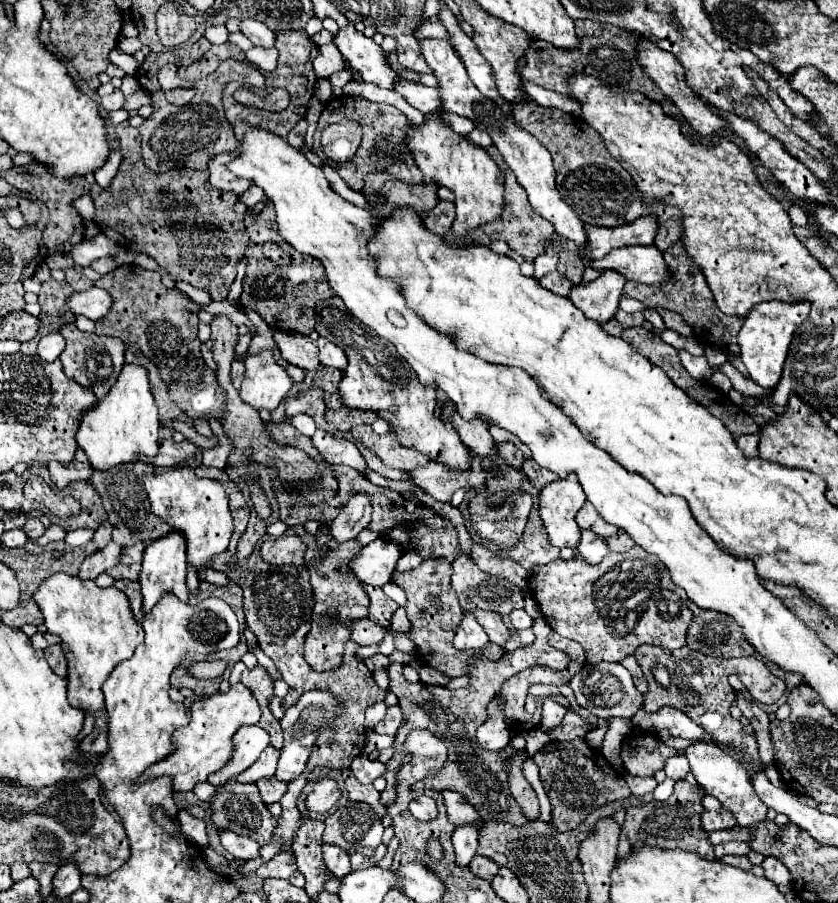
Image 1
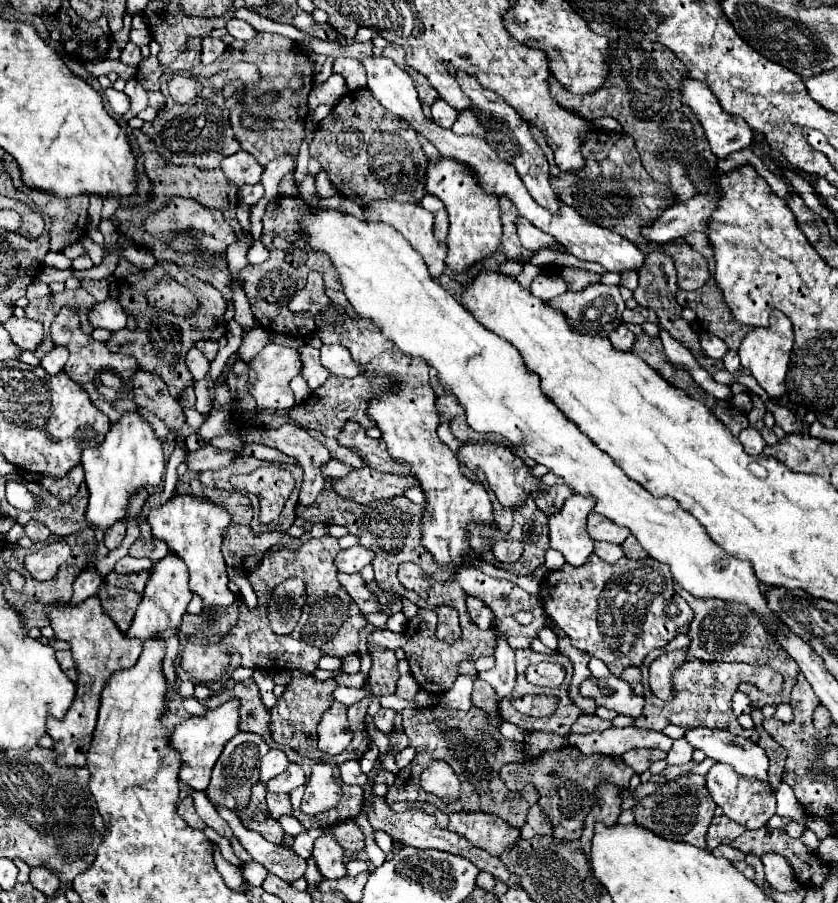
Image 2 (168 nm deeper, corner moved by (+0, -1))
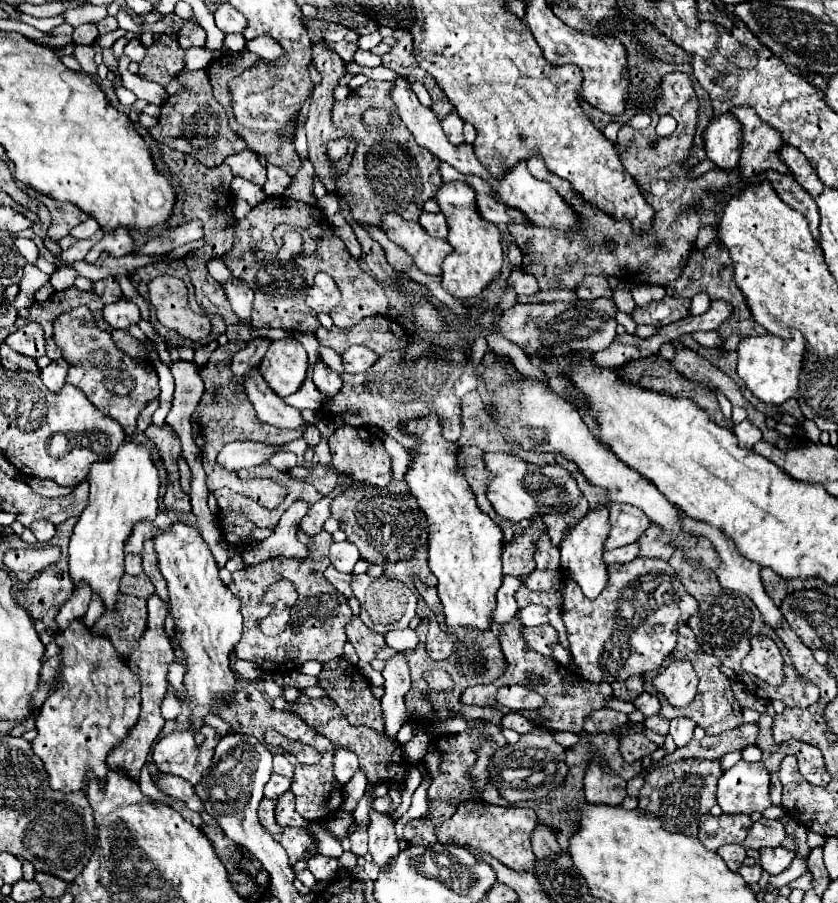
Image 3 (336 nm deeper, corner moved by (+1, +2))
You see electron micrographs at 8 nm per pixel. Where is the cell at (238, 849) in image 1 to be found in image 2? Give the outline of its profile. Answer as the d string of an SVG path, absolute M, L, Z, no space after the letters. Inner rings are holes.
M193 792L191 798L193 798L193 802L195 802L197 814L201 816L201 820L203 820L209 828L213 828L217 834L221 834L221 836L225 836L225 838L233 838L231 828L229 828L227 822L215 812L215 806L209 804L209 800L207 800L207 796L205 796L203 792Z

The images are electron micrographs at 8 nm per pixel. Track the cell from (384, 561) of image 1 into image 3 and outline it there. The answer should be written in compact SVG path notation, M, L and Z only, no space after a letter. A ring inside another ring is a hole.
M350 541L344 543L332 543L330 545L330 563L340 571L340 573L352 573L356 561L360 559L360 553L356 545Z

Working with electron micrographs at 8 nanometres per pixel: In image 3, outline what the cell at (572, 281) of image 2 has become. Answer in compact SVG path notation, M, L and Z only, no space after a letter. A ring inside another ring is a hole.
M586 275L582 279L582 283L578 285L576 293L580 299L586 299L586 301L592 301L598 297L612 297L612 289L610 289L608 281L604 277L596 277L596 275Z

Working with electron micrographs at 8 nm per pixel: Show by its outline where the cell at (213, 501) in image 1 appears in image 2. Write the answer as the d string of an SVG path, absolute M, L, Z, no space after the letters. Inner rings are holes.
M175 494L159 508L151 508L149 524L153 536L165 540L169 550L177 554L189 568L189 588L203 598L203 606L229 606L235 602L235 594L227 588L229 576L221 554L223 536L231 524L231 516L225 508L193 494Z

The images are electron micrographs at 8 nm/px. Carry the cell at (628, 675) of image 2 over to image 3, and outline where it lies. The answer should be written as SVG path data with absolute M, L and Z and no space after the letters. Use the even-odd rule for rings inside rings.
M634 675L626 681L616 681L612 683L614 697L620 701L634 701L640 693L644 693L644 679L640 675Z

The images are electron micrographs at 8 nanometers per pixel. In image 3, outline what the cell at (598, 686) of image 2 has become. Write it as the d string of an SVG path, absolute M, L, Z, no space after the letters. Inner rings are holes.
M642 693L642 695L634 701L634 705L636 705L636 709L640 709L646 717L658 715L658 711L660 711L660 701L658 701L658 697L656 697L656 695L650 695L650 693Z

